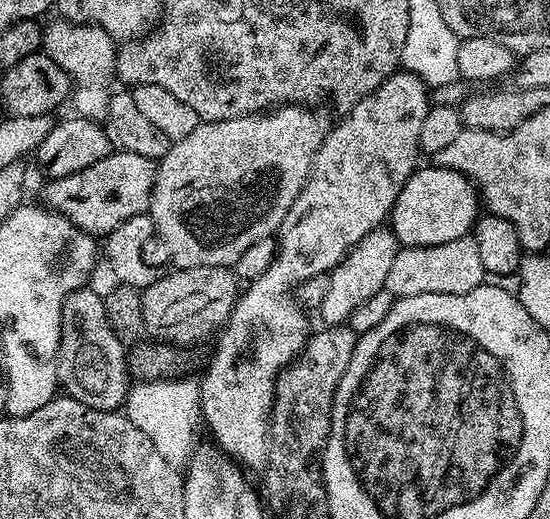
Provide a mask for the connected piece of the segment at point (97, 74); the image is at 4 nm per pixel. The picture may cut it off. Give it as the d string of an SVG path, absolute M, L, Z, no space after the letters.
M61 17L55 20L45 24L42 51L70 75L73 114L79 119L105 120L113 83L116 83L116 41L99 27L70 23Z

